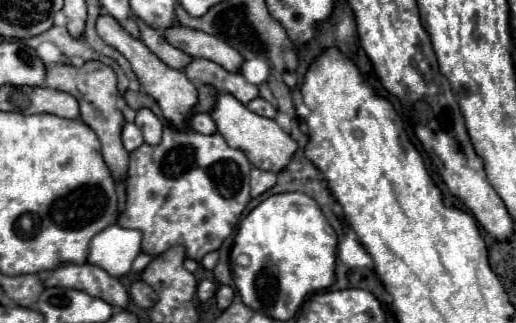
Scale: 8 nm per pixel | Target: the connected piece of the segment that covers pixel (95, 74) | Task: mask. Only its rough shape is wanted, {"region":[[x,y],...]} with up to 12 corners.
{"region":[[102,62],[46,66],[44,86],[78,100],[114,180],[130,154],[120,140],[114,70]]}

